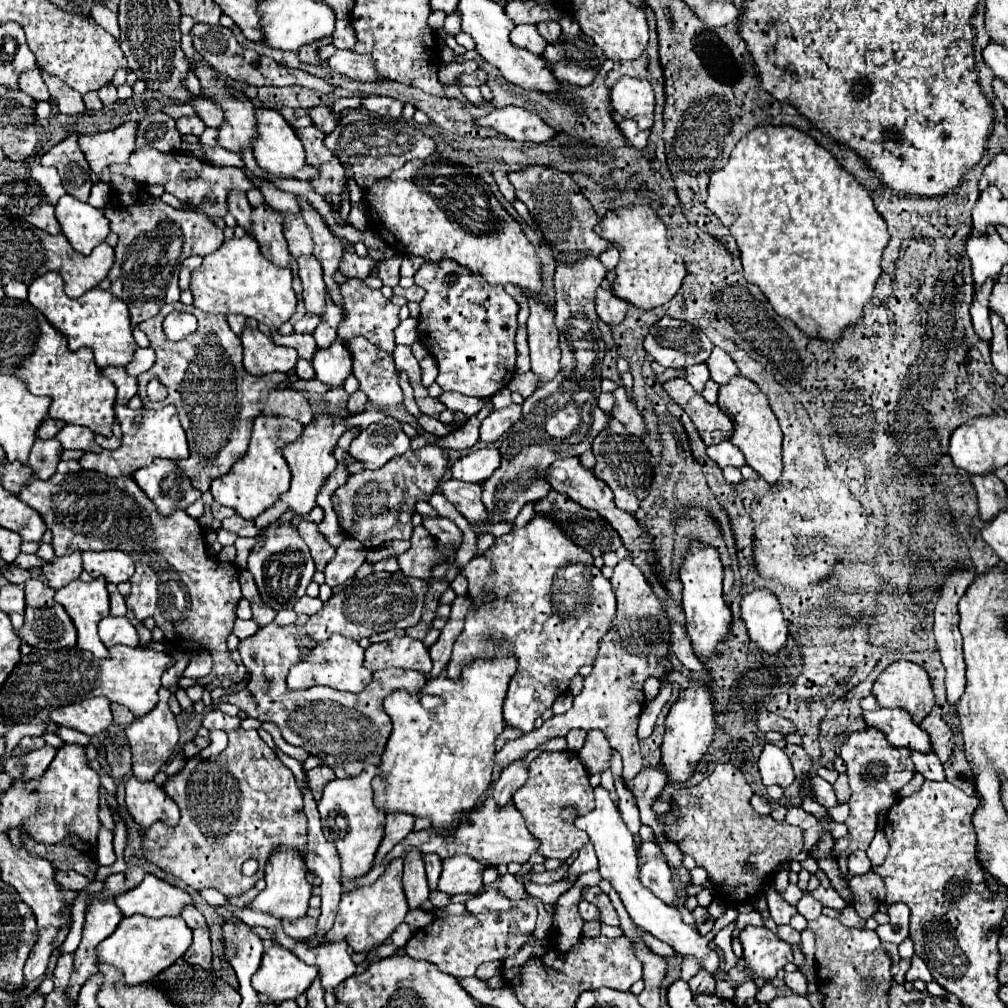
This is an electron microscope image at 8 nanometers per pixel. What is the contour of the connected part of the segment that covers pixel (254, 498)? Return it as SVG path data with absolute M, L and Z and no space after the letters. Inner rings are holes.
M259 415L253 421L253 435L247 453L233 465L227 475L211 483L213 499L225 507L235 509L243 519L255 519L265 509L269 509L287 491L291 483L291 473L281 451L287 443L295 441L301 435L301 429L303 425L295 419Z

